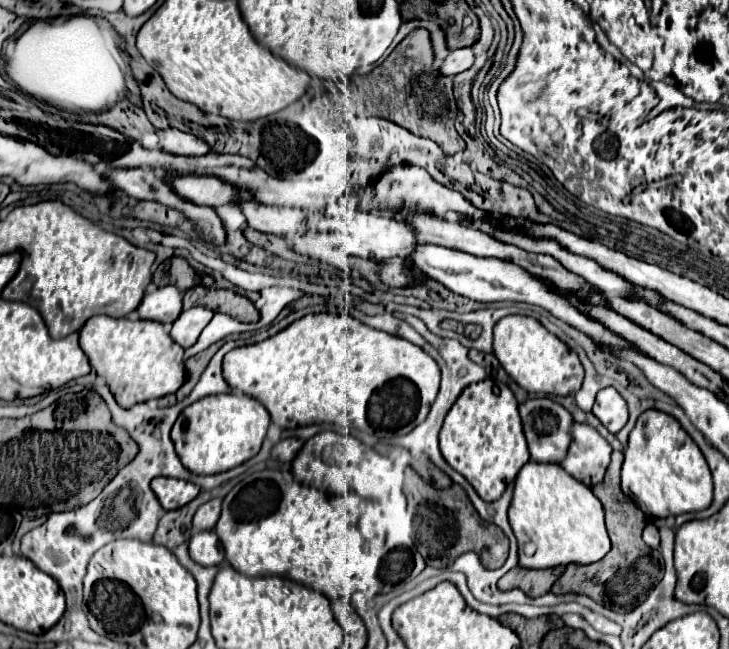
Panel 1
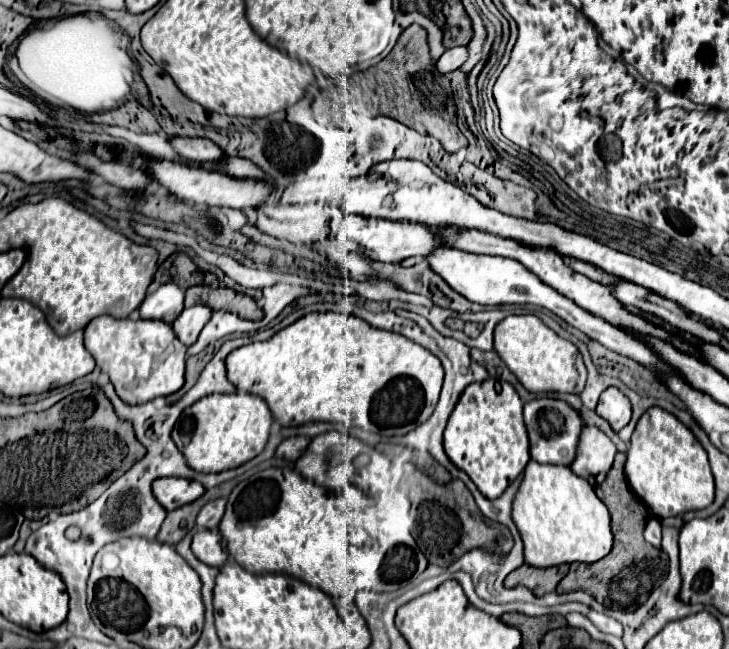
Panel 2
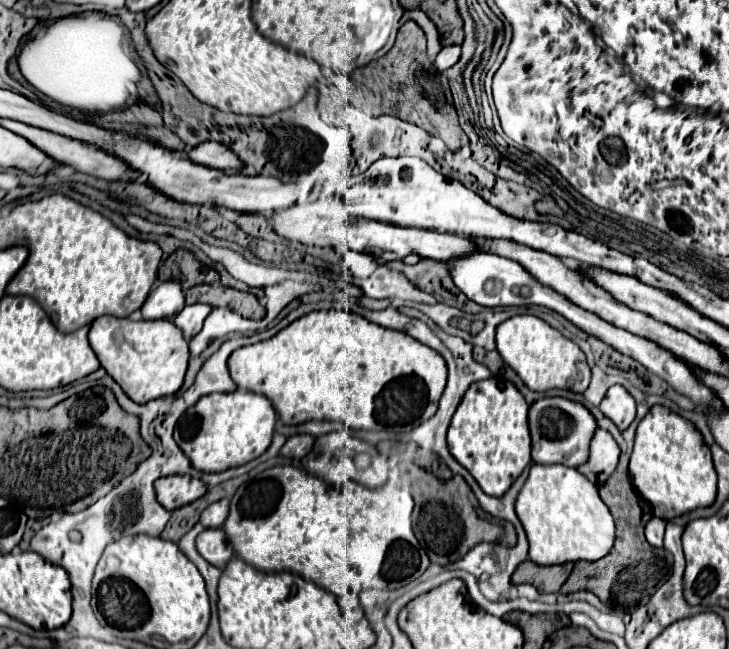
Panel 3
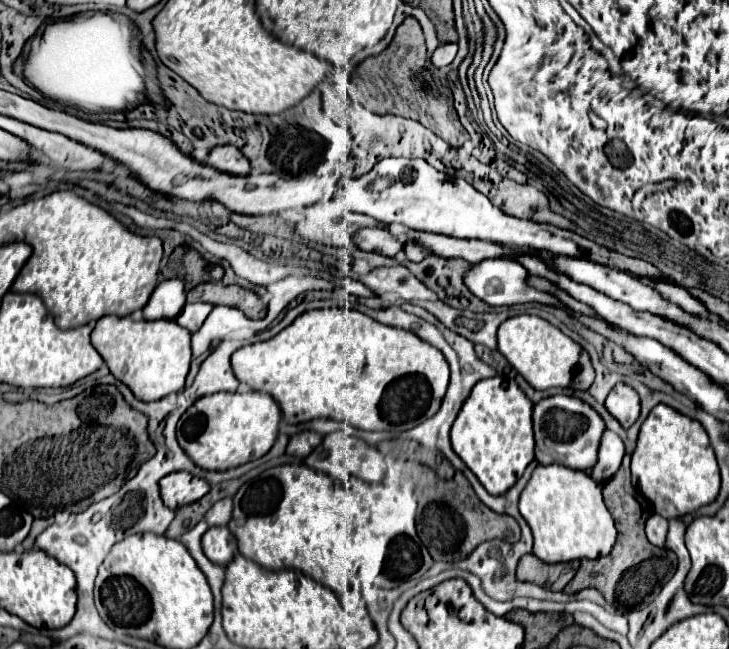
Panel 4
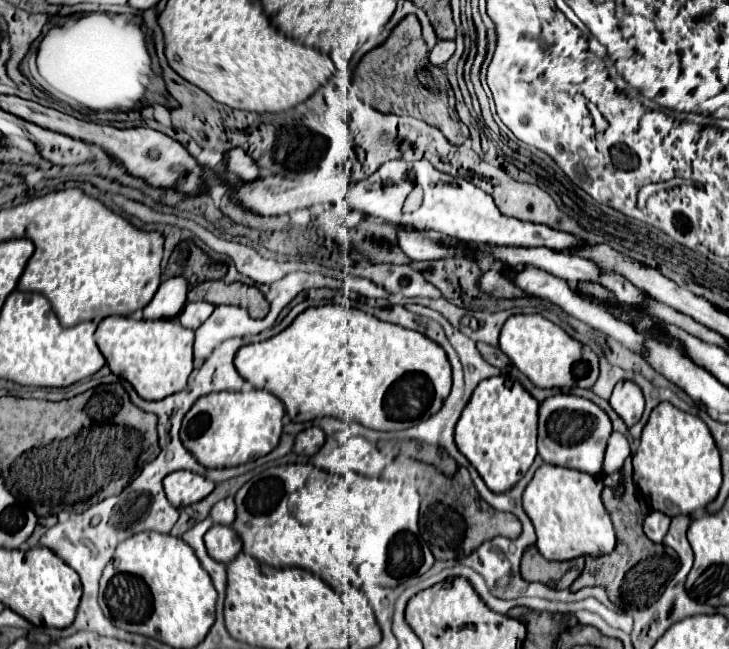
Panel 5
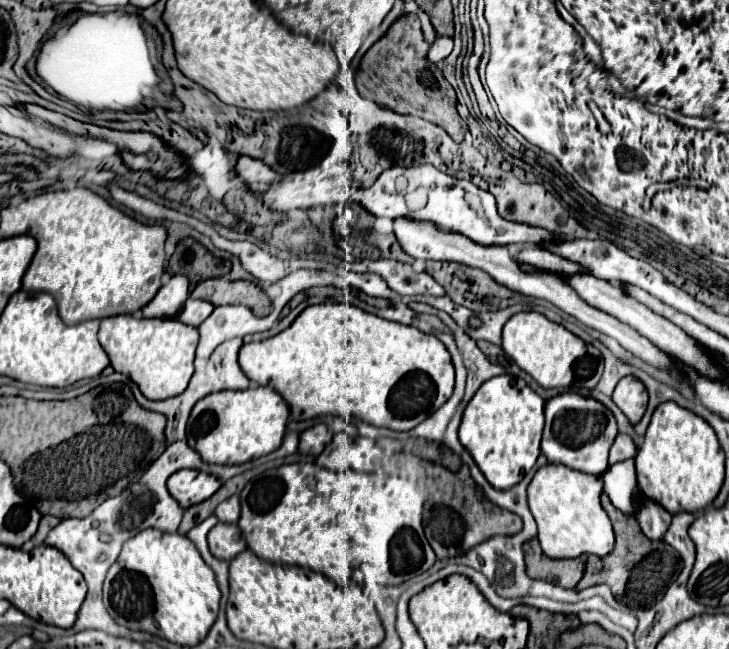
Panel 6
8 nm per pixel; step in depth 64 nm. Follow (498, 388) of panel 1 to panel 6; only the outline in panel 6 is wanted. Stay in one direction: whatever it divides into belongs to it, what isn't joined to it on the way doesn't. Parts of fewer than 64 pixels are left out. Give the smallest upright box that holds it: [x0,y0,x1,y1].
[460,374,544,490]

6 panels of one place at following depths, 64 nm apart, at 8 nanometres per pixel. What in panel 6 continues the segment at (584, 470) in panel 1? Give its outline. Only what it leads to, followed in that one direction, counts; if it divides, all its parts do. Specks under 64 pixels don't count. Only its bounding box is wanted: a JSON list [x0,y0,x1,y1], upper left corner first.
[610,434,636,464]

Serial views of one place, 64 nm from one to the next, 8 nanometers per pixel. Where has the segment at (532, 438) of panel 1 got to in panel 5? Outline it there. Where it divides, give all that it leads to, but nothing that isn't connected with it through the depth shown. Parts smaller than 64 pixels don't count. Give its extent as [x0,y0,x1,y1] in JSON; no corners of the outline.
[538,394,612,476]

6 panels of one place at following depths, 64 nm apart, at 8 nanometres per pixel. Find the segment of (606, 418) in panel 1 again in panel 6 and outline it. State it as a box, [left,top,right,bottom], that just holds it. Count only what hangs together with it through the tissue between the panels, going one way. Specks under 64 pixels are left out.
[612,376,648,424]

